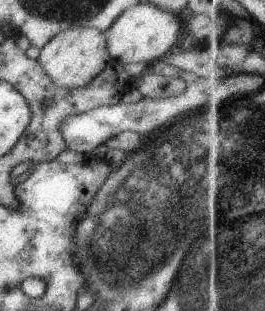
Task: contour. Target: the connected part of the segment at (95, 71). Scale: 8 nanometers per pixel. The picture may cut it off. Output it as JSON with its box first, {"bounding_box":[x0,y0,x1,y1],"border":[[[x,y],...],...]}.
{"bounding_box":[37,28,110,90],"border":[[[69,28],[65,32],[59,32],[53,37],[43,48],[37,58],[41,68],[45,70],[45,74],[51,77],[55,84],[59,84],[61,88],[67,90],[75,90],[81,88],[85,84],[89,84],[95,76],[99,76],[107,62],[109,62],[110,54],[107,48],[107,33],[95,30],[95,28]]]}

